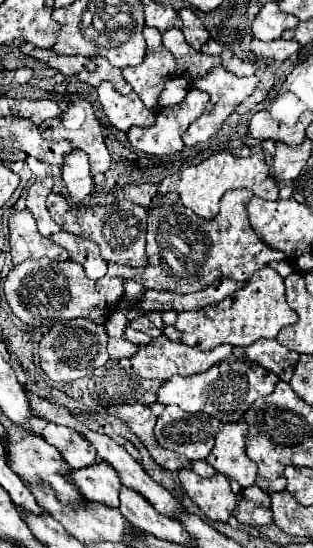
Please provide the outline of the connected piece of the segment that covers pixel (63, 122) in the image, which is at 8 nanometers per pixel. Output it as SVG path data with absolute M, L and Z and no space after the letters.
M85 99L73 101L57 119L47 119L41 127L45 139L69 139L73 147L89 155L91 173L105 173L111 167L111 157L101 135L101 123L93 113L93 105Z

